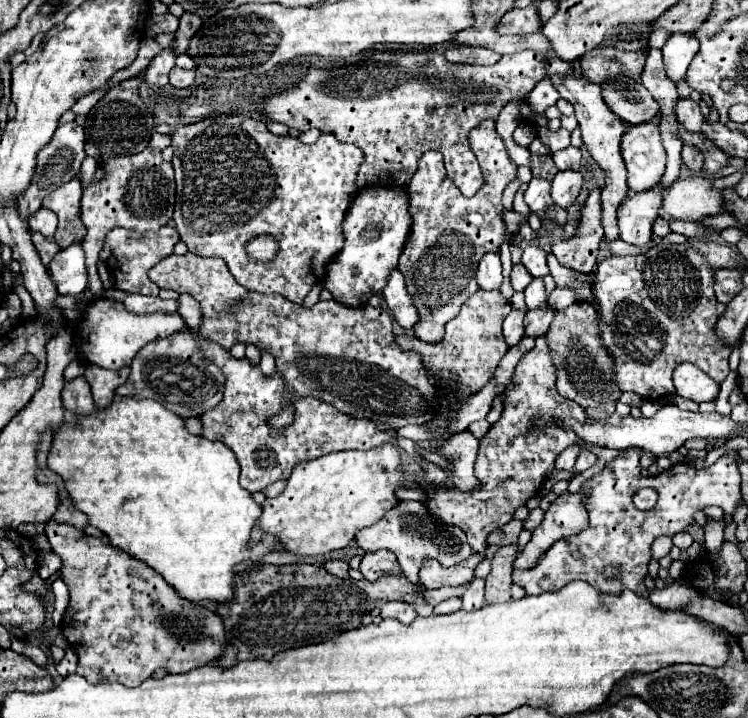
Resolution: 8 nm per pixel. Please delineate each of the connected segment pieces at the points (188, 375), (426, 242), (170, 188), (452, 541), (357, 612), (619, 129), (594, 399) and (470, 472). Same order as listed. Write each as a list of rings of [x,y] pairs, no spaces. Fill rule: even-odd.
[[[178,332],[168,336],[166,340],[156,340],[146,344],[130,364],[130,376],[126,384],[116,388],[118,396],[128,396],[134,400],[156,400],[166,410],[188,418],[188,416],[202,416],[206,410],[214,408],[218,400],[222,400],[222,372],[210,360],[198,352],[198,344],[194,344],[194,336],[188,332]]]
[[[486,120],[472,128],[468,140],[484,174],[484,186],[472,198],[466,198],[446,176],[442,154],[438,150],[422,154],[418,170],[408,184],[412,230],[402,250],[398,270],[404,274],[408,294],[418,308],[414,334],[424,342],[442,340],[444,324],[460,312],[464,300],[478,292],[476,268],[480,258],[488,252],[498,252],[506,240],[502,192],[516,180],[518,166],[510,160],[494,120]]]
[[[146,146],[142,152],[134,156],[116,156],[98,164],[94,180],[88,186],[84,186],[82,194],[82,222],[88,230],[82,242],[90,268],[90,286],[84,294],[88,302],[102,298],[104,294],[102,280],[96,272],[96,262],[98,262],[98,244],[102,244],[106,232],[120,226],[142,234],[166,226],[172,220],[174,196],[176,196],[174,170],[172,164],[162,158],[158,148]]]
[[[400,502],[396,508],[386,512],[386,516],[378,524],[362,528],[362,532],[358,532],[356,536],[356,542],[364,552],[376,552],[378,548],[394,552],[402,572],[410,576],[410,580],[418,578],[418,570],[428,558],[438,560],[444,566],[454,566],[472,556],[472,548],[466,542],[466,534],[458,526],[446,524],[440,518],[432,516],[424,502]]]
[[[308,564],[266,566],[266,568],[260,568],[258,572],[244,574],[242,578],[238,578],[234,598],[218,604],[218,610],[216,610],[216,614],[222,616],[224,620],[226,636],[228,636],[228,648],[222,654],[222,658],[218,658],[218,664],[232,666],[240,660],[256,660],[256,658],[270,660],[276,652],[328,640],[336,634],[342,634],[344,630],[360,626],[360,616],[364,612],[370,612],[388,600],[406,600],[410,604],[426,602],[424,594],[420,592],[420,584],[412,584],[404,574],[398,574],[398,576],[388,574],[378,578],[376,582],[368,582],[368,580],[354,582],[352,578],[342,580],[328,574],[324,568],[316,568]]]
[[[566,76],[566,80],[562,80],[562,84],[558,84],[558,92],[562,92],[562,98],[566,98],[574,106],[574,110],[576,110],[574,116],[578,118],[578,124],[582,130],[582,140],[584,140],[590,156],[602,166],[602,170],[606,170],[606,182],[604,182],[604,190],[602,190],[602,226],[604,226],[606,240],[616,240],[618,238],[616,208],[628,196],[626,166],[624,166],[624,160],[620,154],[620,138],[624,134],[624,124],[606,106],[598,84],[590,84],[584,78],[576,80],[574,76]]]
[[[574,302],[572,306],[554,312],[552,326],[546,334],[546,342],[552,350],[554,364],[558,368],[558,392],[580,404],[588,418],[604,420],[614,414],[614,406],[620,398],[620,388],[614,384],[610,372],[610,356],[602,348],[602,340],[598,340],[598,324],[596,324],[596,310],[592,304]]]
[[[458,432],[448,438],[448,458],[454,456],[454,474],[450,476],[456,484],[458,490],[472,492],[480,488],[480,480],[474,474],[474,464],[476,464],[476,454],[478,454],[478,440],[470,436],[470,432]]]

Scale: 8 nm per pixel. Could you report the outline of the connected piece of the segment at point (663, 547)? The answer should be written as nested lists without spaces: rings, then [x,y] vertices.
[[[660,536],[660,538],[656,538],[654,544],[652,544],[652,558],[660,560],[660,558],[668,556],[670,550],[672,550],[672,540],[670,540],[668,536]]]

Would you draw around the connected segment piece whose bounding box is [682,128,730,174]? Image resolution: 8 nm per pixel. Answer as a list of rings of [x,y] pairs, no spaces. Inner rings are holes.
[[[682,128],[682,140],[684,140],[684,144],[694,144],[694,146],[698,146],[704,152],[704,156],[706,156],[706,164],[704,164],[706,172],[718,174],[720,170],[724,170],[728,166],[730,156],[726,152],[722,152],[720,148],[714,148],[702,134],[694,136],[694,134],[690,134],[690,132],[686,132]]]

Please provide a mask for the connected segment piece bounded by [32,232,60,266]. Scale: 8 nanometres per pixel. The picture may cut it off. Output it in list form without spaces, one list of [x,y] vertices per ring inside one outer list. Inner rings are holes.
[[[38,232],[32,234],[32,242],[34,242],[34,246],[36,246],[36,250],[38,250],[44,266],[48,266],[48,264],[52,262],[52,258],[54,258],[54,256],[58,254],[58,250],[60,250],[60,246],[58,246],[52,238],[38,236]]]

